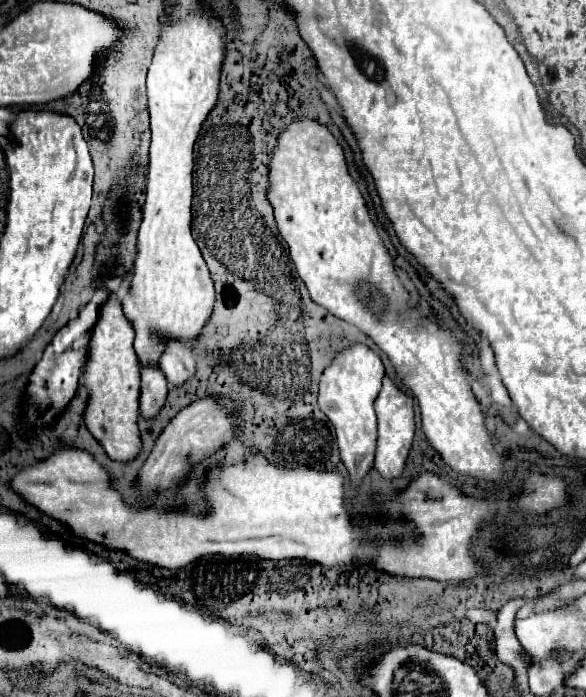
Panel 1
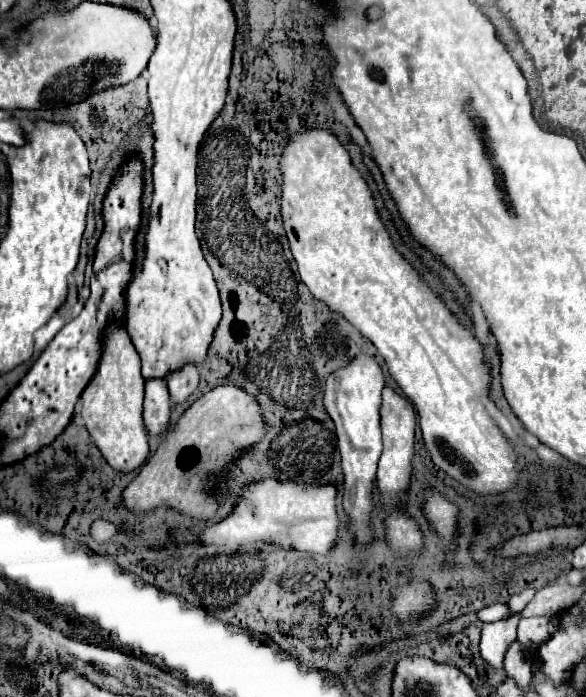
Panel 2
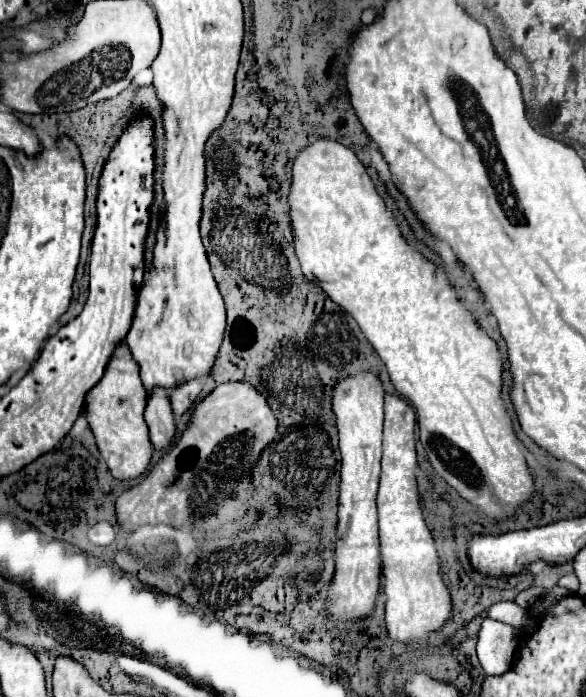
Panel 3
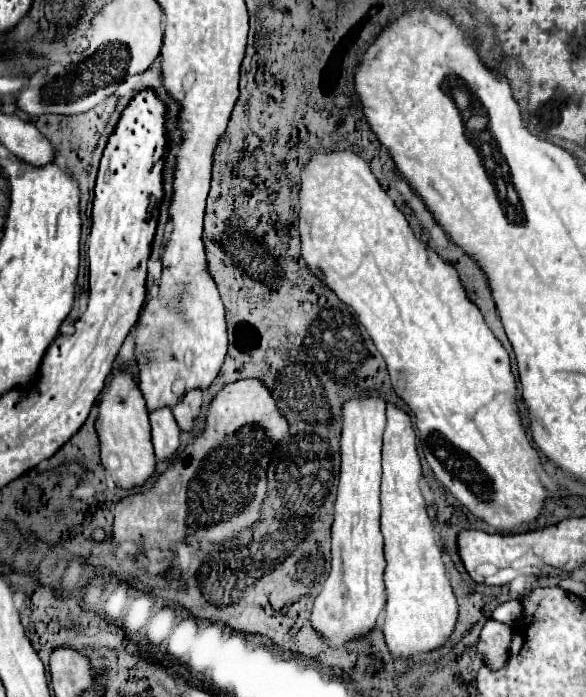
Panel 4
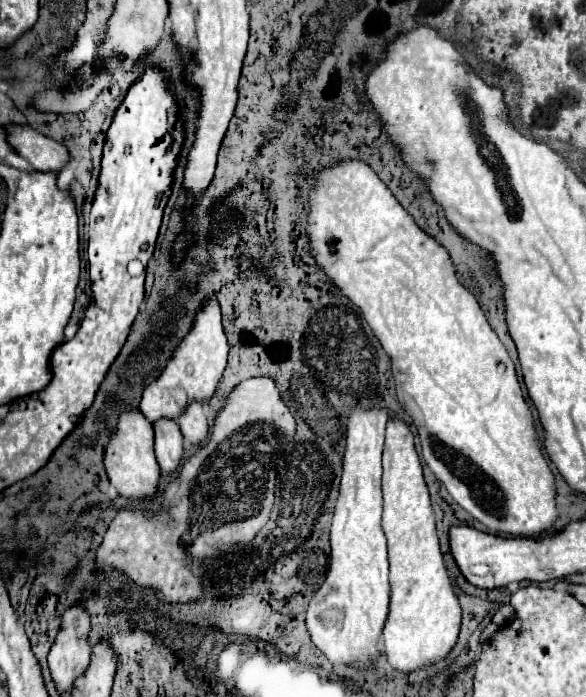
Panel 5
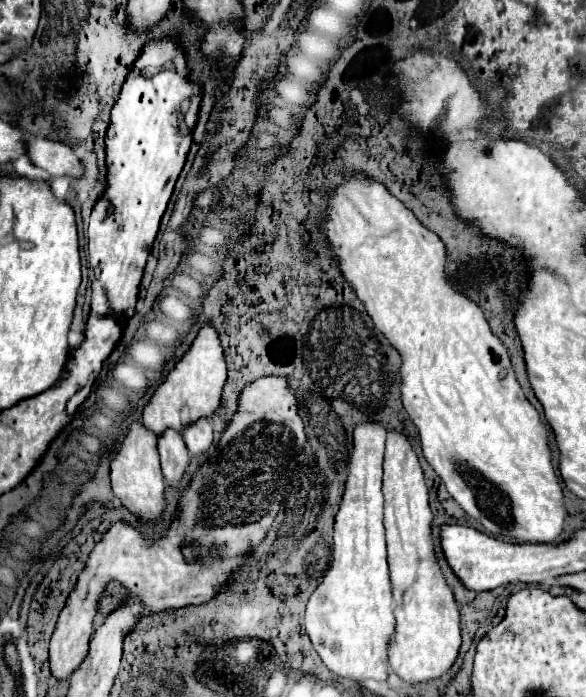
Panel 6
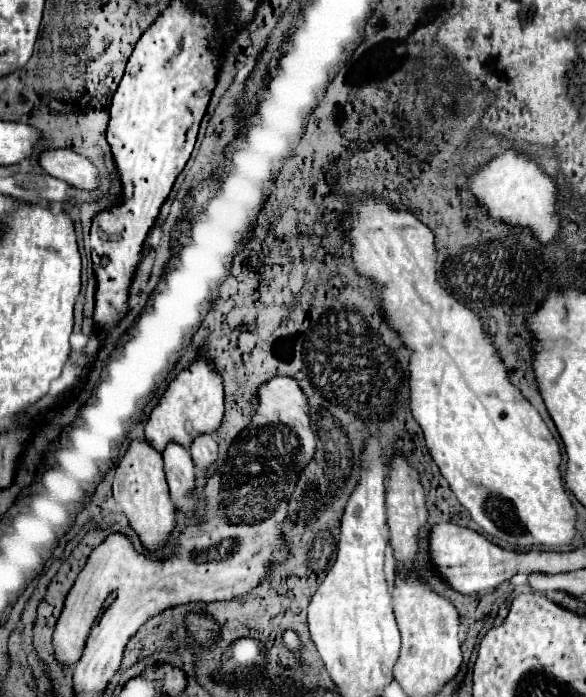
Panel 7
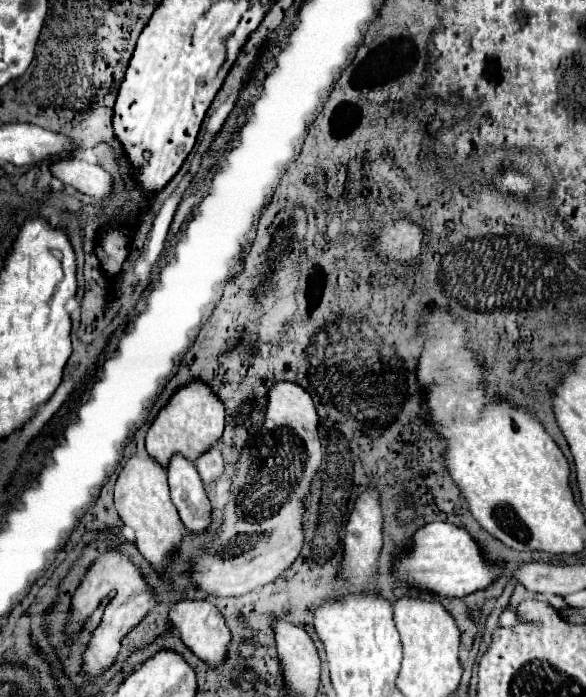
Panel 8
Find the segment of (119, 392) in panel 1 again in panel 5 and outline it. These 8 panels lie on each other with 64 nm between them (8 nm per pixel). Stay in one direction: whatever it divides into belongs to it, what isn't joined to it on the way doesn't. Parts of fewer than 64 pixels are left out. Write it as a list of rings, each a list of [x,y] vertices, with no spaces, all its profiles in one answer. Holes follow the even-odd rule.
[[[138,410],[120,414],[118,432],[110,438],[104,466],[112,486],[118,490],[120,496],[130,500],[150,500],[156,494],[160,482],[160,466],[154,454],[154,428],[148,424],[148,420],[144,420]]]

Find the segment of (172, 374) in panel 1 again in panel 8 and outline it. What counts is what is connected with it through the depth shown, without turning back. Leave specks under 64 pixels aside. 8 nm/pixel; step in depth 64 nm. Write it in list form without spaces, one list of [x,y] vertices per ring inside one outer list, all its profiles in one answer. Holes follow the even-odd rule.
[[[214,448],[208,452],[208,456],[200,456],[200,460],[196,460],[196,470],[204,484],[216,482],[224,474],[224,460],[220,456],[220,450]]]

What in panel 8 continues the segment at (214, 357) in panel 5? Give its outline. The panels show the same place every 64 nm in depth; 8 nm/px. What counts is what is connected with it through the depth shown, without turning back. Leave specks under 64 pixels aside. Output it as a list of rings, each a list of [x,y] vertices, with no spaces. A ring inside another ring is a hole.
[[[192,382],[184,388],[180,388],[160,410],[156,420],[152,422],[148,436],[146,436],[146,452],[150,458],[154,458],[162,468],[168,468],[174,454],[182,454],[186,460],[196,462],[202,454],[210,452],[224,432],[224,406],[214,396],[214,392],[202,384]]]

